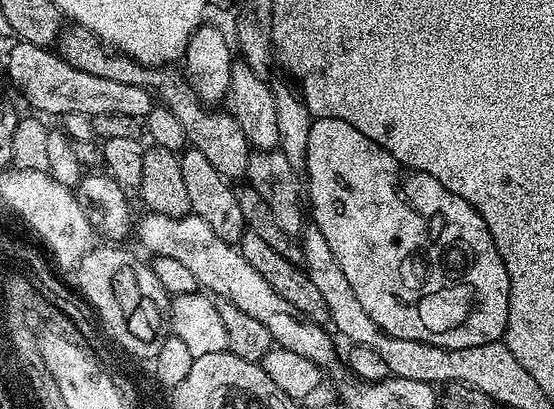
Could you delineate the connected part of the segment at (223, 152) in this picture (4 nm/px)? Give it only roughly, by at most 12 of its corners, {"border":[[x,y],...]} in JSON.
{"border":[[72,24],[60,57],[138,84],[182,120],[221,176],[247,175],[250,145],[235,113],[203,102],[183,69],[144,66]]}

